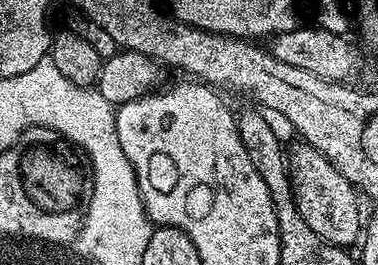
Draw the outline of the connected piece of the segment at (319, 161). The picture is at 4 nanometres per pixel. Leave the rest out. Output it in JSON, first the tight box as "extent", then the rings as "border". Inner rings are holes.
{"extent":[289,142,361,249],"border":[[[299,142],[295,149],[289,152],[289,173],[291,185],[295,191],[295,206],[299,209],[301,218],[325,242],[338,248],[350,249],[351,243],[361,236],[361,216],[359,220],[360,193],[339,173],[312,144]]]}

